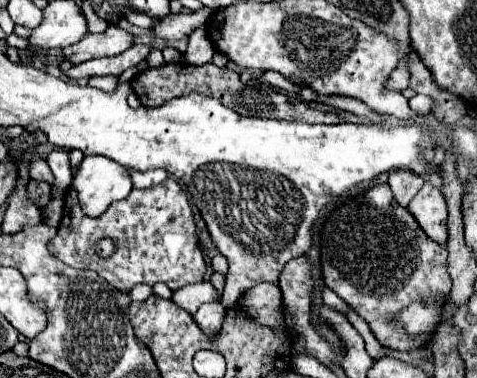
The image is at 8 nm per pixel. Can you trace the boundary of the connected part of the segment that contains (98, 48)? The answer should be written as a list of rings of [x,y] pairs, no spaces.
[[[109,25],[109,29],[105,33],[99,33],[99,35],[89,33],[89,35],[85,35],[85,39],[81,39],[81,43],[75,43],[75,45],[63,49],[63,55],[69,63],[77,65],[77,63],[97,59],[97,57],[119,55],[119,53],[127,51],[133,43],[135,41],[129,31]]]

